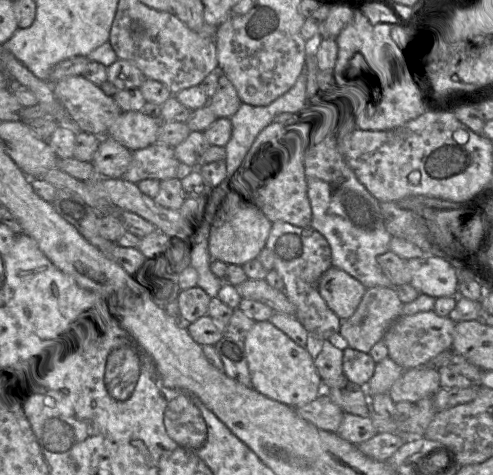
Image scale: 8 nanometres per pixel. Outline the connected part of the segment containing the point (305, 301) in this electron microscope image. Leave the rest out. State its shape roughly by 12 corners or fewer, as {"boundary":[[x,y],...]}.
{"boundary":[[273,223],[265,248],[285,283],[306,349],[338,341],[319,293],[332,267],[317,230]]}

